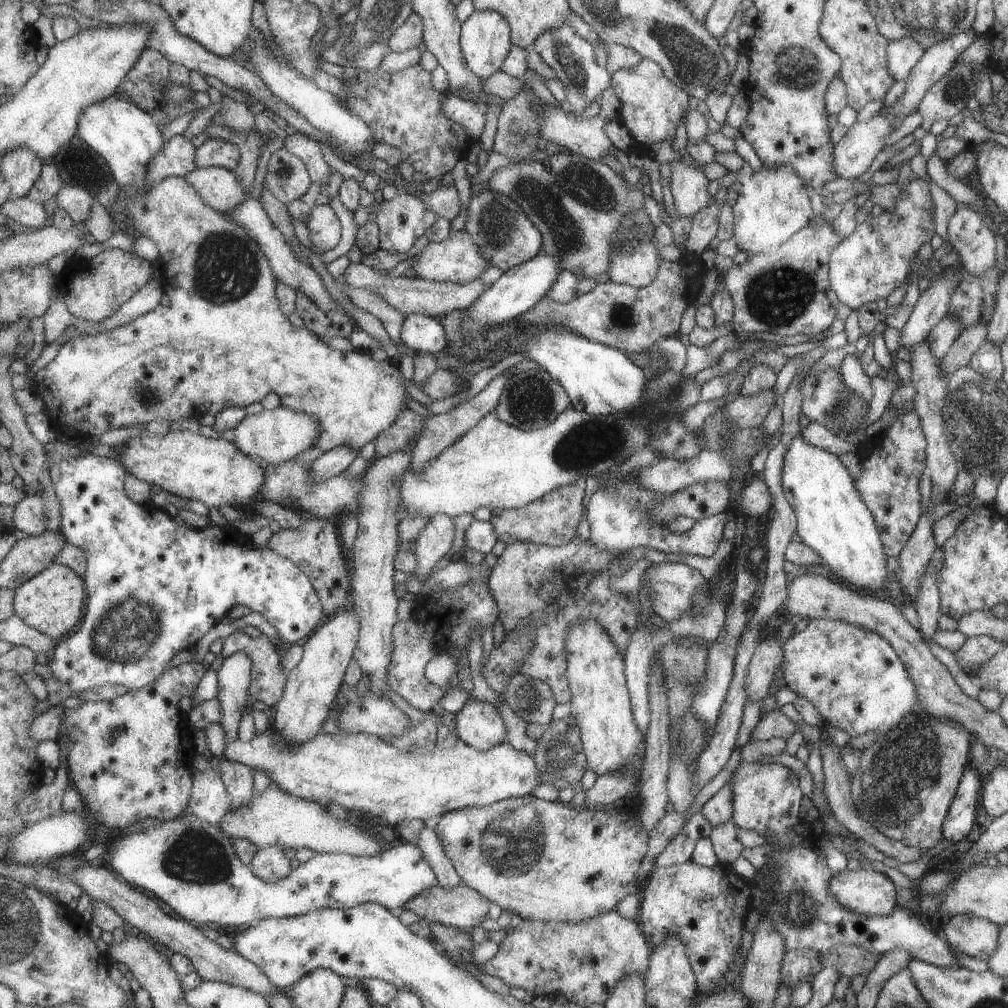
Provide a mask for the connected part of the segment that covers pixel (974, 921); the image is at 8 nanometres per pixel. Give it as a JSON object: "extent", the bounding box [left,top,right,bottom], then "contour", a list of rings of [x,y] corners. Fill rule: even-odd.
{"extent":[943,914,1000,961],"contour":[[[970,914],[948,918],[943,934],[946,944],[955,952],[987,961],[996,948],[1000,925]]]}

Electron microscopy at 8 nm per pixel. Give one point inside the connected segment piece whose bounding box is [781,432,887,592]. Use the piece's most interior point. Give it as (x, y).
(831, 519)

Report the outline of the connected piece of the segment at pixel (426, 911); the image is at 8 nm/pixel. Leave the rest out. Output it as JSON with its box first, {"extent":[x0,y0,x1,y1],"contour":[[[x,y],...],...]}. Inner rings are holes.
{"extent":[401,884,489,931],"contour":[[[437,884],[429,890],[424,890],[419,895],[413,896],[409,902],[403,904],[401,910],[414,912],[417,917],[428,924],[437,922],[437,924],[445,924],[445,926],[470,931],[478,927],[485,918],[488,918],[488,906],[489,901],[467,885],[461,884],[455,886],[455,888],[441,888]]]}

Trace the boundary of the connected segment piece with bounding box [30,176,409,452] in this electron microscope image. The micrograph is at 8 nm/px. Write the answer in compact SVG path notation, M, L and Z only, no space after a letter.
M167 176L161 182L158 182L143 196L131 196L125 202L125 216L129 218L129 222L133 224L133 228L137 230L138 235L150 238L155 243L158 249L160 275L158 282L163 286L165 292L169 294L169 306L164 307L157 305L149 312L143 314L139 318L121 325L110 331L97 333L95 335L77 335L61 347L57 358L50 362L46 367L43 367L37 373L31 386L31 392L40 397L45 404L45 413L50 418L52 425L59 425L63 422L61 412L67 416L67 412L73 412L69 420L73 420L73 430L75 434L79 434L83 439L91 436L101 436L109 430L115 428L126 428L133 424L145 424L162 418L177 420L177 418L193 417L193 414L203 414L205 410L212 415L229 408L229 406L237 406L237 408L245 408L252 402L260 402L264 396L269 393L275 393L280 400L280 404L285 408L297 410L297 412L305 412L309 416L317 418L317 442L315 448L321 452L339 446L341 444L359 450L365 443L373 440L379 432L383 432L385 428L389 428L397 416L401 414L401 410L405 410L406 403L409 402L405 398L405 390L399 384L399 372L395 366L387 364L385 360L375 362L369 356L361 354L361 351L338 351L331 349L322 340L308 330L308 328L293 328L287 318L283 318L283 312L279 310L279 302L275 294L276 276L273 276L272 268L269 268L269 261L265 258L264 252L261 252L260 245L256 241L251 240L251 237L231 218L227 218L225 213L217 212L216 209L209 208L208 204L201 202L201 197L197 196L197 192L185 182L184 177Z

